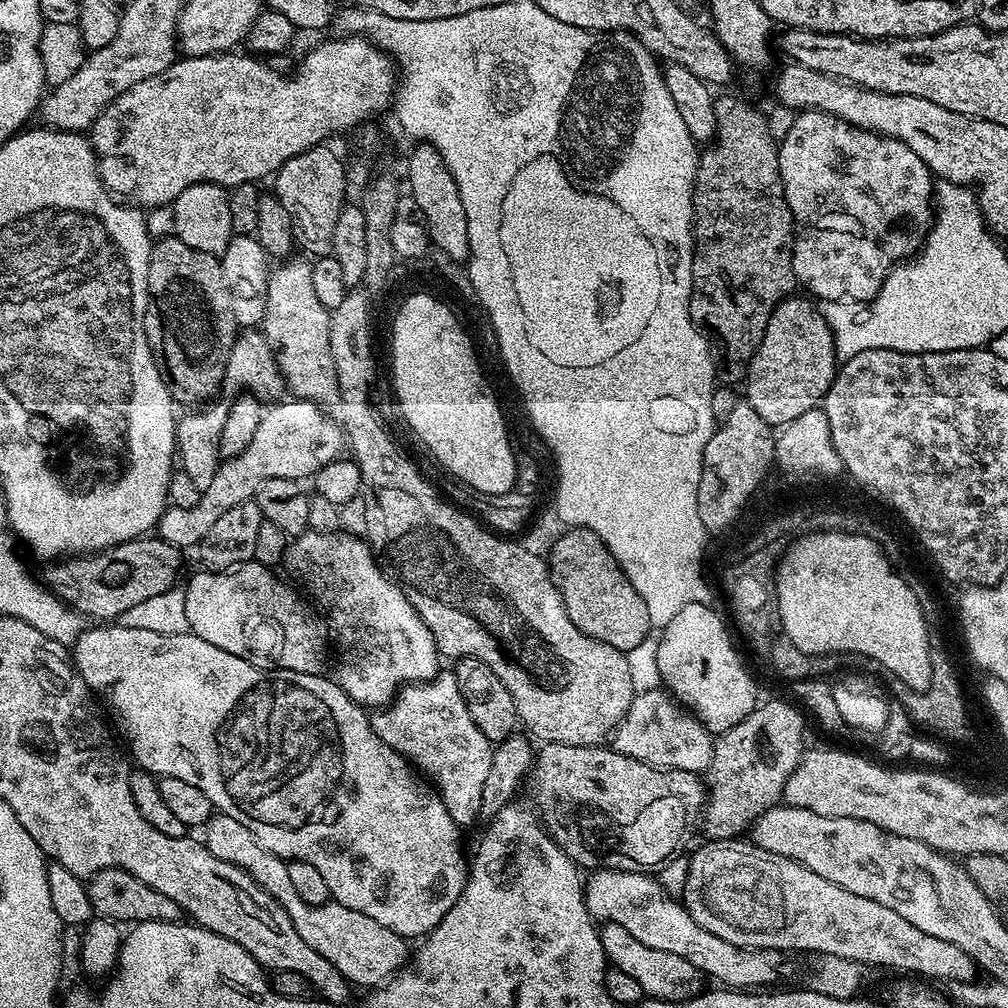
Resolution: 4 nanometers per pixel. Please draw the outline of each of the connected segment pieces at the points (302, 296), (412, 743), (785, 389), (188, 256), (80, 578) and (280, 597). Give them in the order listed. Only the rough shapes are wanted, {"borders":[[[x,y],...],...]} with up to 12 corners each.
{"borders":[[[296,254],[271,269],[262,331],[287,391],[340,403],[329,309]],[[455,671],[407,685],[370,723],[456,824],[480,816],[494,744]],[[793,294],[748,367],[773,426],[817,407],[838,371],[823,311]],[[174,234],[144,329],[173,401],[221,391],[238,335],[220,257]],[[159,535],[49,563],[46,584],[96,622],[177,587]],[[249,562],[185,591],[190,631],[259,668],[323,673],[329,629]]]}

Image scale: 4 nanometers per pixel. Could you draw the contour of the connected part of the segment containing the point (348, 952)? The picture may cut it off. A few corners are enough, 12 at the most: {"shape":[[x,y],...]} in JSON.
{"shape":[[242,822],[203,825],[210,854],[250,874],[290,914],[302,942],[349,985],[371,990],[409,941],[335,902],[311,904],[288,861]]}

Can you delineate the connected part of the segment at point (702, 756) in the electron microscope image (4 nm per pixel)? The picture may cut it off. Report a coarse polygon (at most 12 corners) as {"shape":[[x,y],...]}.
{"shape":[[664,690],[633,695],[615,751],[700,774],[713,733]]}

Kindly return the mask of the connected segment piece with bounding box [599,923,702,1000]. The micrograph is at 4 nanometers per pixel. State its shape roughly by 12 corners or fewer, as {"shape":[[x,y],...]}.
{"shape":[[622,926],[599,934],[607,963],[645,997],[689,1000],[702,973]]}

